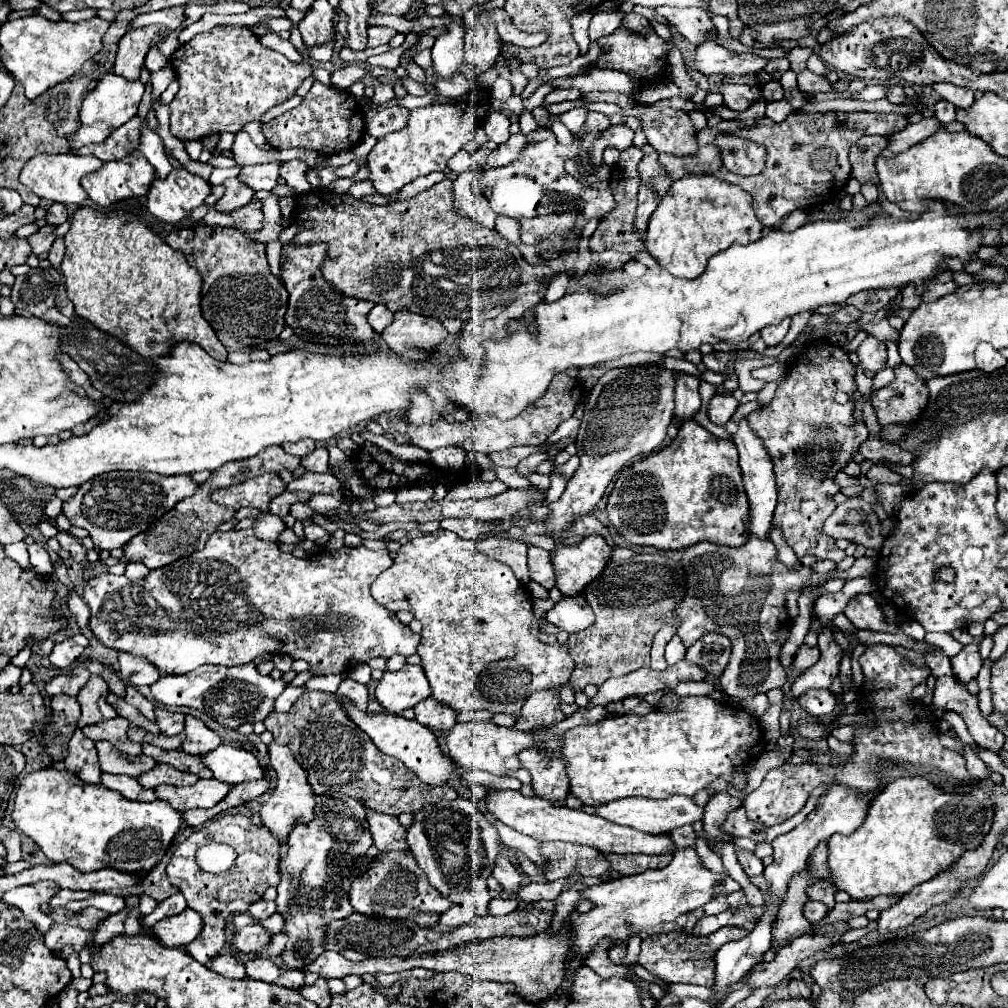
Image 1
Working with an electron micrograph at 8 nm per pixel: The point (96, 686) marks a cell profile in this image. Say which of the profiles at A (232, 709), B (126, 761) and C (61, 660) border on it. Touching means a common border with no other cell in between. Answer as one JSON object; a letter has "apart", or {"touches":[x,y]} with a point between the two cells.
{"A":"apart","B":"apart","C":"apart"}

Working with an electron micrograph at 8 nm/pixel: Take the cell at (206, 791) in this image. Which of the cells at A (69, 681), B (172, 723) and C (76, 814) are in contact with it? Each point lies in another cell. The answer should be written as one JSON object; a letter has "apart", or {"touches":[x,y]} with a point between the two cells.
{"A":"apart","B":"apart","C":{"touches":[170,805]}}

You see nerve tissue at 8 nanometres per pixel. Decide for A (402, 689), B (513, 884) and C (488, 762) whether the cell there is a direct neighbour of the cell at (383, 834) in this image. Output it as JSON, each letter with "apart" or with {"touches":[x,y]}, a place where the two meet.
{"A":"apart","B":"apart","C":"apart"}

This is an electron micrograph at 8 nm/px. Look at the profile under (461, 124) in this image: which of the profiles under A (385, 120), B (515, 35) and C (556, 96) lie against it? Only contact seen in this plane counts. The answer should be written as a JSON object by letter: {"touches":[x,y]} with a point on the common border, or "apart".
{"A":{"touches":[397,130]},"B":"apart","C":"apart"}

